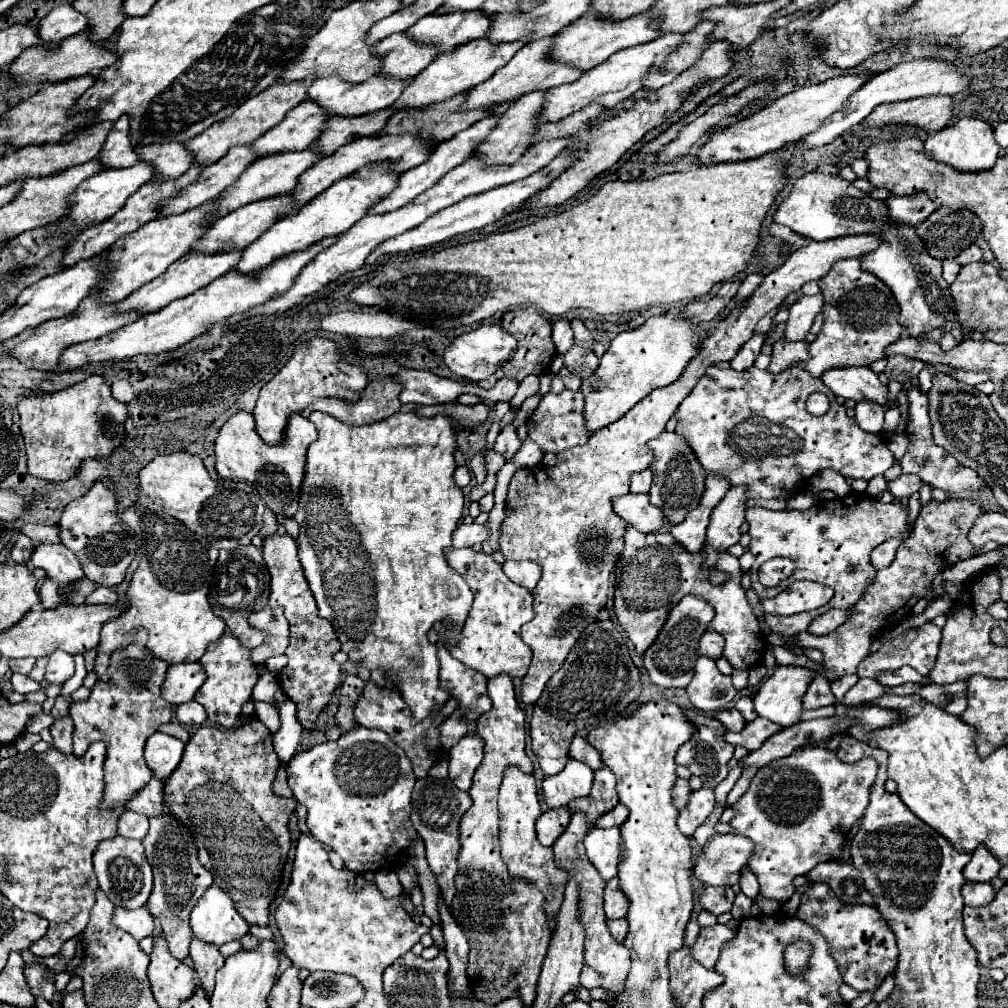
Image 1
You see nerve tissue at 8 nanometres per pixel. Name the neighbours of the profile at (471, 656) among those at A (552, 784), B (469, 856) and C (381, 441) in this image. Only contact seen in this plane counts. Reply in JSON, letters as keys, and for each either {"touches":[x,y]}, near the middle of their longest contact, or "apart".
{"A":"apart","B":{"touches":[499,674]},"C":{"touches":[466,584]}}

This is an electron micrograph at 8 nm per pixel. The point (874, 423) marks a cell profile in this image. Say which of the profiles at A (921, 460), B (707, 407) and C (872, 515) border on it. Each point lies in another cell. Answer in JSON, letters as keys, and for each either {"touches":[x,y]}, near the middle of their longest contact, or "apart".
{"A":"apart","B":{"touches":[863,428]},"C":"apart"}

